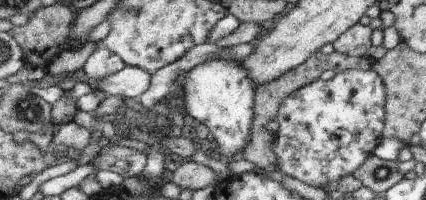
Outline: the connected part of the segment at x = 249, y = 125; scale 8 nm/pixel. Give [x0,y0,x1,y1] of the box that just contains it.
[183,60,255,158]

